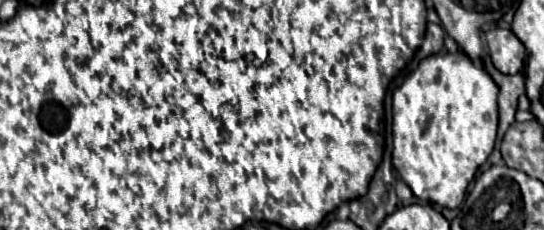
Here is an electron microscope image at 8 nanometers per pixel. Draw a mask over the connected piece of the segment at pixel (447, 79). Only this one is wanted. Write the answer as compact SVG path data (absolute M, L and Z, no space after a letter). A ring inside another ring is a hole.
M433 54L393 92L393 166L419 200L457 208L479 166L493 152L497 136L497 84L467 54Z

